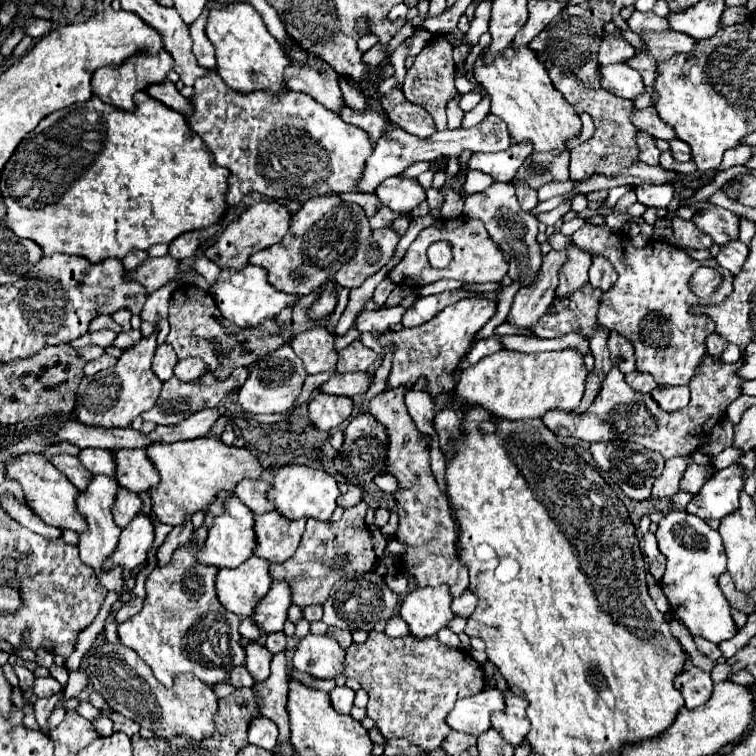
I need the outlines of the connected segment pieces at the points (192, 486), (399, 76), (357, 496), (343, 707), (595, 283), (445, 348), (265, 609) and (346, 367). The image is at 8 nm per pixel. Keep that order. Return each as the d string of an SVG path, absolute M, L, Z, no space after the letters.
M204 436L196 440L182 440L176 444L152 444L146 448L150 462L160 474L160 484L152 488L152 512L162 524L182 526L186 514L208 512L222 490L232 492L244 478L260 478L264 468L248 448L226 446L220 438Z
M401 44L391 56L391 62L395 70L395 78L397 84L395 88L401 90L406 75L405 60L407 58L407 50L404 44Z
M350 482L340 484L340 490L342 490L342 494L340 494L338 504L344 506L344 508L352 508L354 504L362 502L364 496L366 496L366 492L364 492L360 486L354 486L354 484L350 484Z
M342 686L342 688L334 688L330 692L330 698L332 698L332 706L336 712L340 714L350 714L352 706L354 706L354 690L350 690L348 686Z
M596 256L592 262L592 268L590 268L592 288L596 288L600 292L608 292L616 280L618 280L618 276L616 276L616 270L612 268L612 264L608 264L608 260Z
M462 298L456 304L444 308L438 316L420 324L416 328L402 328L400 332L386 332L382 342L394 342L396 354L392 362L392 372L388 376L388 388L396 388L404 384L412 388L412 384L420 378L428 378L426 392L430 392L436 400L436 410L446 406L446 392L454 388L454 370L460 358L470 350L470 342L474 334L494 316L496 302L488 298Z
M274 580L272 588L268 590L268 596L260 600L256 606L256 624L260 626L262 634L272 634L282 630L284 622L288 620L288 608L292 606L292 588L286 580Z
M356 340L344 350L340 350L340 360L336 368L340 374L348 374L348 372L358 372L358 370L368 370L376 360L380 360L380 354L376 354L372 348L362 346L362 342Z

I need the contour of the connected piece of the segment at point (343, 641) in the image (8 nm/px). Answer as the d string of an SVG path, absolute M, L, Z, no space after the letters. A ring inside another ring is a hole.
M328 628L328 636L332 636L342 648L348 648L352 644L350 630L338 630L338 628Z

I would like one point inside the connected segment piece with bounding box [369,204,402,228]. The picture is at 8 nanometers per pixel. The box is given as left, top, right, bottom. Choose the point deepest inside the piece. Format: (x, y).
(384, 216)

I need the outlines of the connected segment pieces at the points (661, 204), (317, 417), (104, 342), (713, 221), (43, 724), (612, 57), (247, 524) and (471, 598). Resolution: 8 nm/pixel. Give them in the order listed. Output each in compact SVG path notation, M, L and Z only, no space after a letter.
M640 184L634 188L638 202L654 208L666 208L672 202L674 188L672 184Z
M320 392L314 396L314 400L308 404L308 414L312 424L318 430L330 432L336 426L340 426L344 420L350 418L354 408L352 398L348 396L334 396L334 394L326 394Z
M98 330L98 332L88 332L80 340L72 340L70 344L76 346L76 348L84 348L84 346L90 346L90 344L98 344L102 348L108 348L108 346L114 344L116 336L118 334L112 332L112 330Z
M708 208L702 210L700 216L694 216L692 222L712 236L718 246L726 246L732 240L738 240L740 218L724 208Z
M50 696L50 698L40 698L36 704L34 704L34 715L38 720L38 726L44 730L44 734L48 736L48 718L52 716L54 712L56 702L60 700L62 696Z
M606 34L602 44L600 44L600 64L602 66L610 66L610 64L616 64L616 62L628 62L632 56L636 56L634 48L622 38L622 36L612 36L612 34Z
M230 496L226 500L226 510L222 516L214 518L212 528L208 530L208 538L204 546L198 550L198 560L204 566L216 566L216 568L236 568L242 562L246 562L250 556L254 556L254 550L258 546L256 532L254 532L254 514L246 504L242 504L240 498Z
M466 590L462 596L458 596L454 600L454 612L456 612L456 616L468 618L474 612L476 604L478 604L478 596L472 590Z

